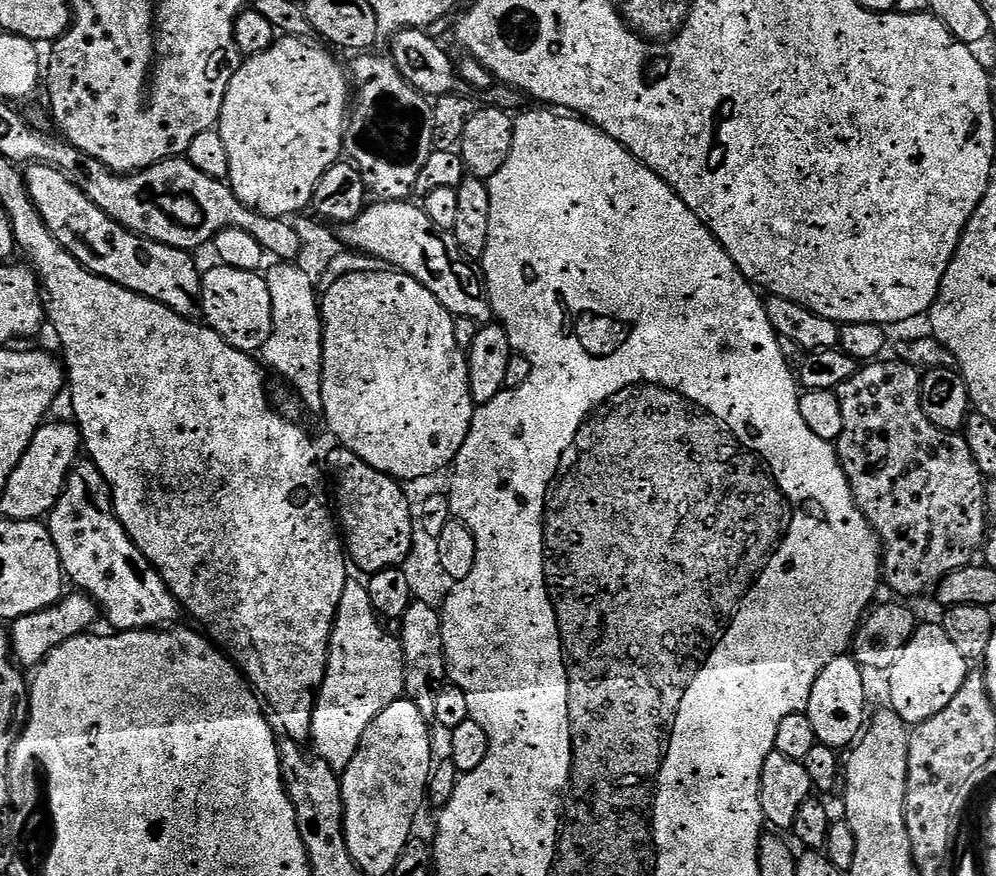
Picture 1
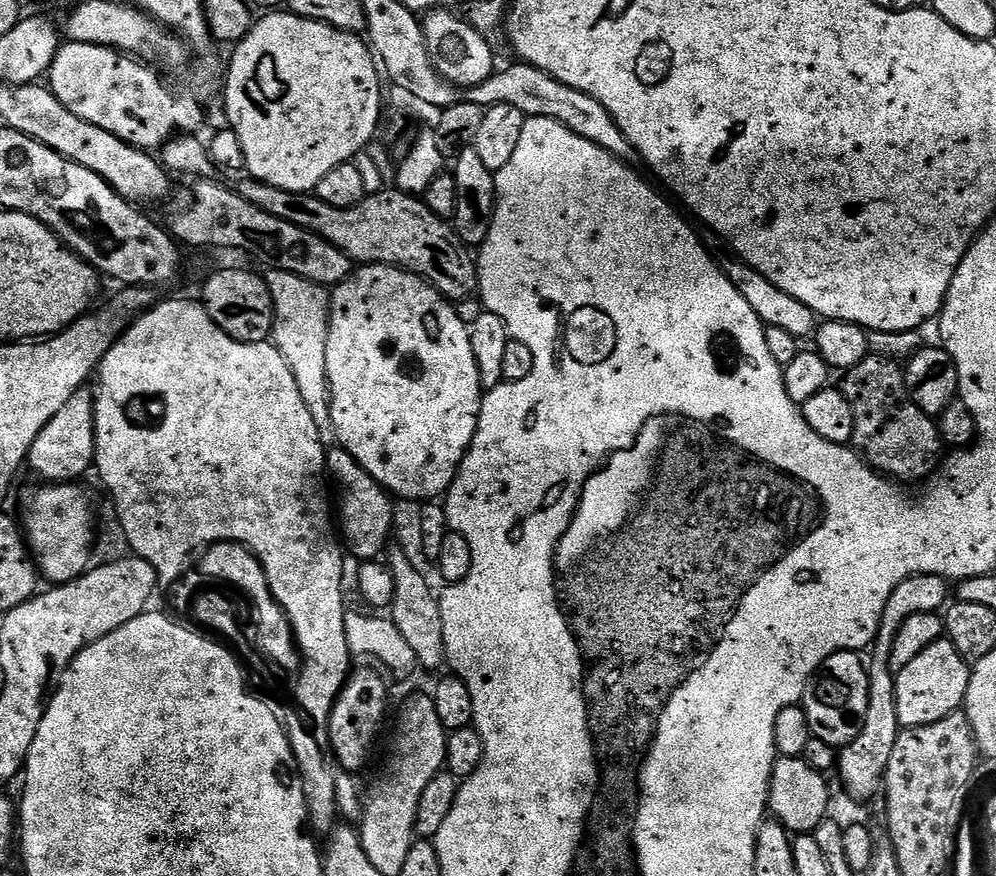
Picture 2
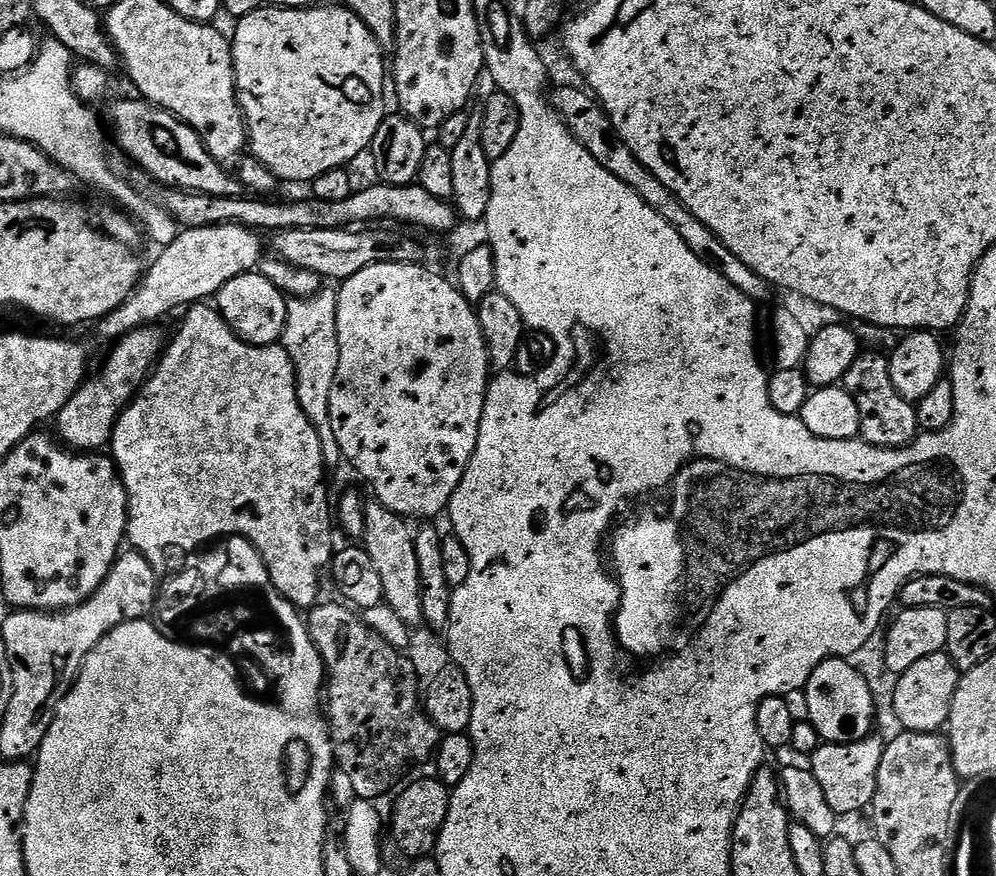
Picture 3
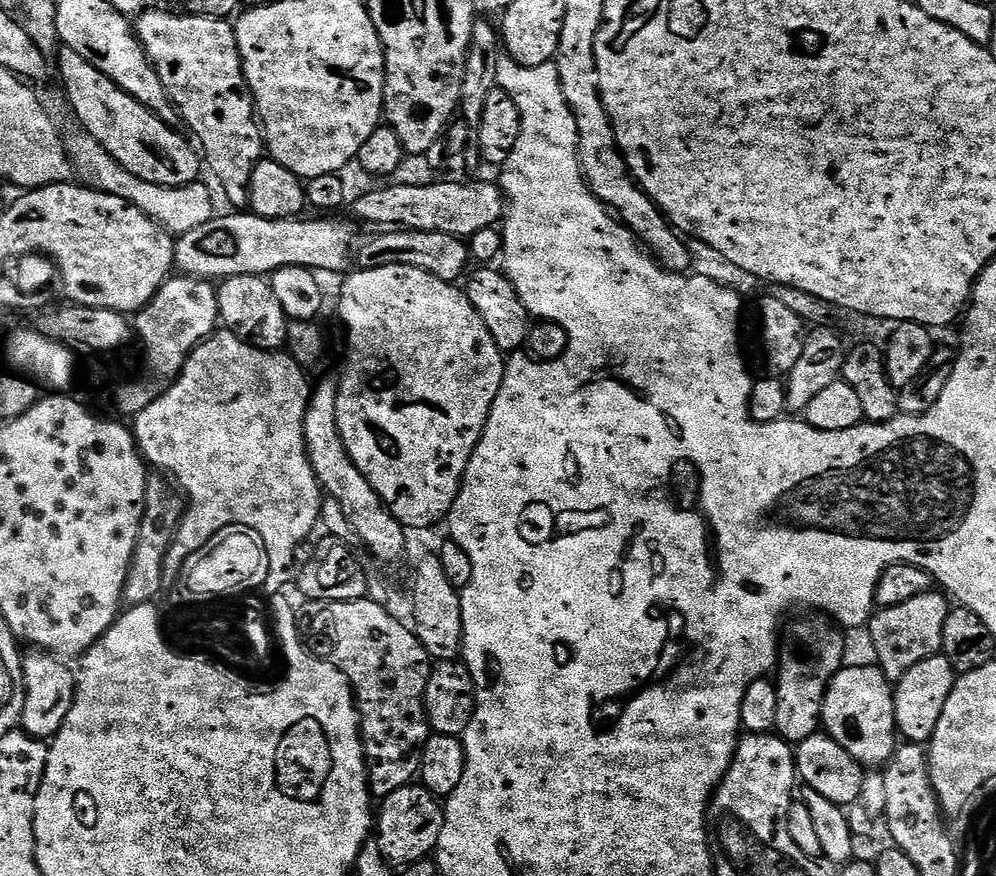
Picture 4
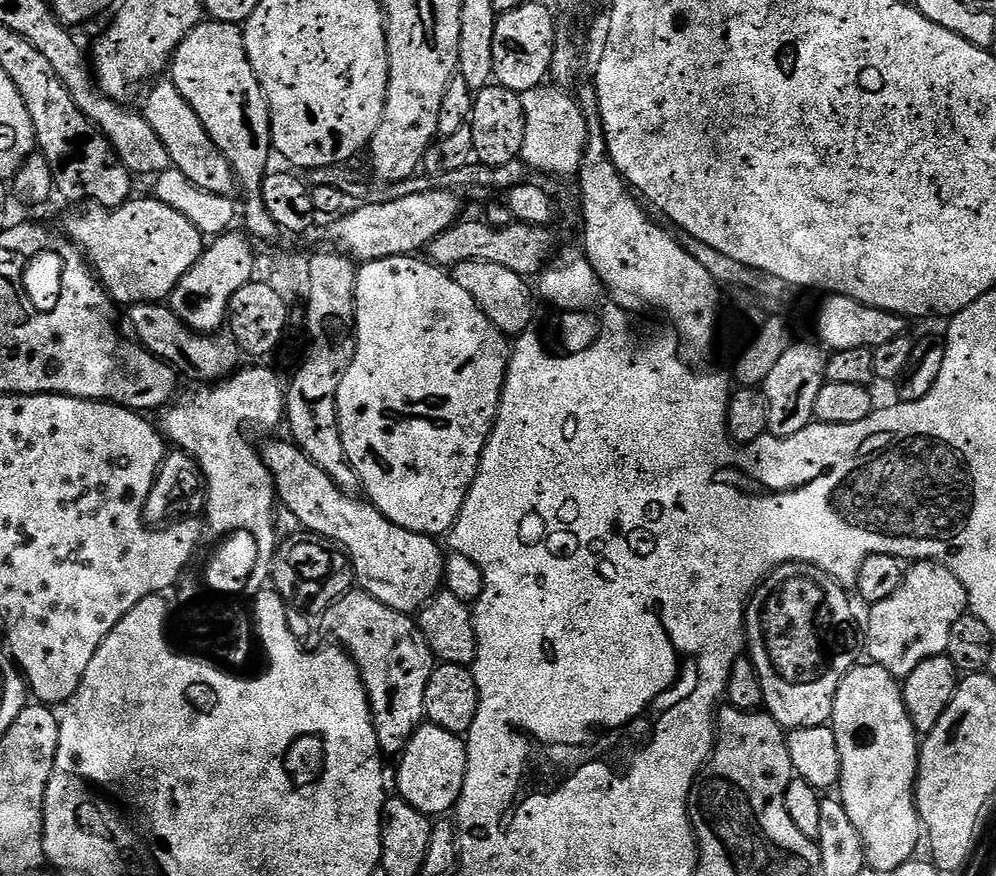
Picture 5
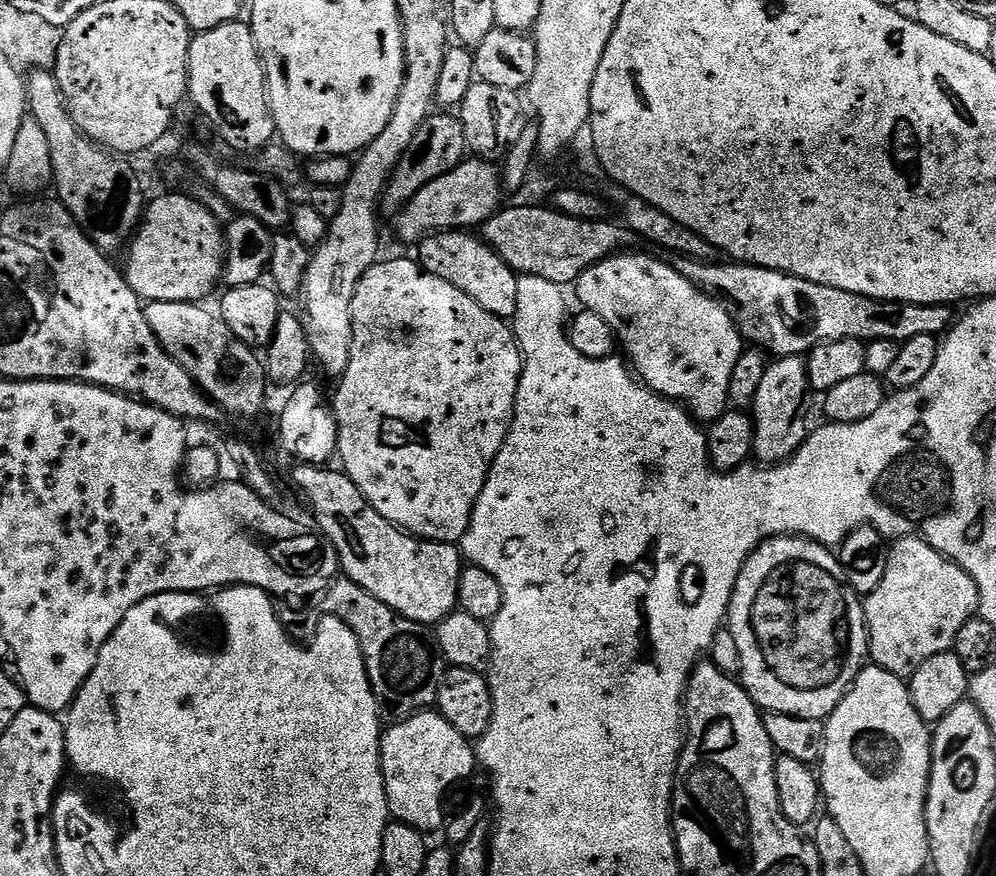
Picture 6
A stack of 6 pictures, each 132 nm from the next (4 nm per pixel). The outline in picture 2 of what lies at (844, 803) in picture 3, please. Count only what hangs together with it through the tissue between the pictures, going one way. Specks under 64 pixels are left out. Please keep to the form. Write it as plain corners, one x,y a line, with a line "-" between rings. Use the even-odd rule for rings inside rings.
934,574
908,576
902,582
898,582
898,586
894,586
894,594
890,594
890,602
886,602
886,610
882,610
878,634
870,645
872,657
867,657
866,660
868,669
866,722
858,738
854,738
854,742
850,742
838,752
840,780
844,783
845,790
856,800
868,800
875,792
877,795
881,791
886,766
890,762
890,753
894,750
894,742
898,742
901,727
896,705
896,678
894,669
888,664
888,655
894,644
894,638
902,622
906,622
906,618
923,612
939,613
949,603
948,596
950,600
950,584
943,576

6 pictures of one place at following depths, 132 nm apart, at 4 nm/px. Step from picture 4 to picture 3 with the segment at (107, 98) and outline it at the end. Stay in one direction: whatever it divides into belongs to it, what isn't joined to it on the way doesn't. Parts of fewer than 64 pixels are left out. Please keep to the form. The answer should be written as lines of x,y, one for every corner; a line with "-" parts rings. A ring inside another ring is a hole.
143,98
135,99
113,99
107,105
107,123
111,135
112,132
116,135
117,146
136,163
135,167
139,171
152,177
157,184
166,188
178,188
182,192
201,192
211,196
241,195
239,179
232,177
231,180
228,177
229,169
209,154
200,141
200,135
189,124
183,124
165,108
150,104

